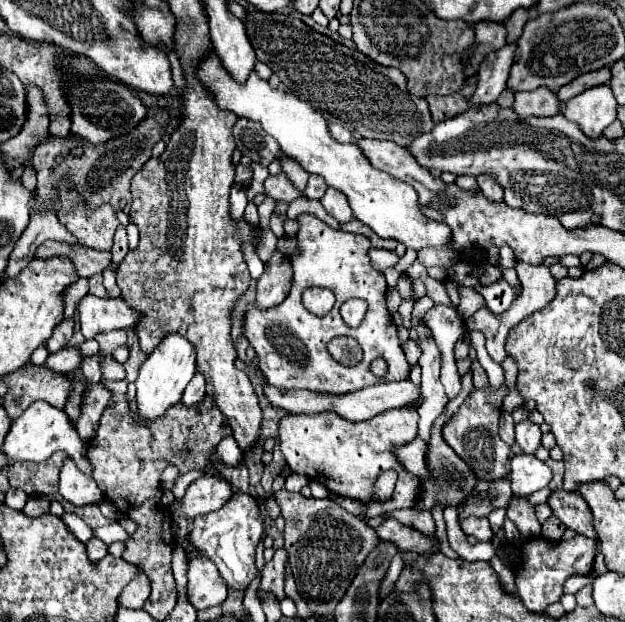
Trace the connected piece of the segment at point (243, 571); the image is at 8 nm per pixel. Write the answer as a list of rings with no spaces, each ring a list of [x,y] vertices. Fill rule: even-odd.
[[[234,492],[230,502],[224,504],[224,508],[210,514],[202,514],[192,520],[190,546],[194,546],[194,550],[200,556],[216,564],[228,588],[246,590],[250,582],[258,576],[254,558],[256,558],[256,546],[262,540],[262,534],[264,534],[264,518],[260,514],[258,500],[250,494]]]

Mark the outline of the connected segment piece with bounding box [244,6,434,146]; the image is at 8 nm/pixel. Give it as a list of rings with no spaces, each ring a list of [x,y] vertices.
[[[250,6],[244,26],[256,58],[272,68],[288,92],[316,110],[338,116],[348,130],[362,138],[392,140],[408,146],[414,138],[434,128],[426,98],[406,90],[406,76],[402,72],[376,64],[360,50],[312,30],[294,12],[260,12]]]

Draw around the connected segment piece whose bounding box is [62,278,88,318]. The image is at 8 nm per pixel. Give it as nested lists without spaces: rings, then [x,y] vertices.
[[[80,278],[76,280],[74,284],[70,284],[66,290],[64,290],[64,318],[72,318],[74,316],[74,310],[76,310],[76,304],[88,294],[88,280],[86,278]]]

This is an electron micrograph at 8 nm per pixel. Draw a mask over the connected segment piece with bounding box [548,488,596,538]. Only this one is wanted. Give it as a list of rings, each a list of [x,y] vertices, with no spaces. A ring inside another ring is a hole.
[[[564,488],[552,490],[548,506],[552,508],[552,514],[566,524],[566,528],[572,528],[588,538],[596,536],[592,526],[592,512],[578,492],[568,492]]]

